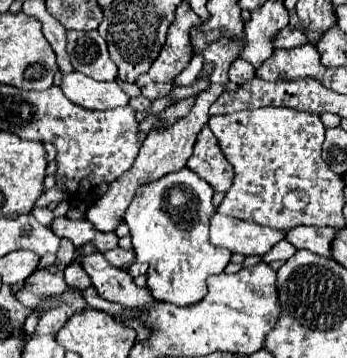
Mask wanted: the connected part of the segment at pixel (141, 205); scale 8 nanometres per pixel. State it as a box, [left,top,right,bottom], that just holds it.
[125,167,233,307]

